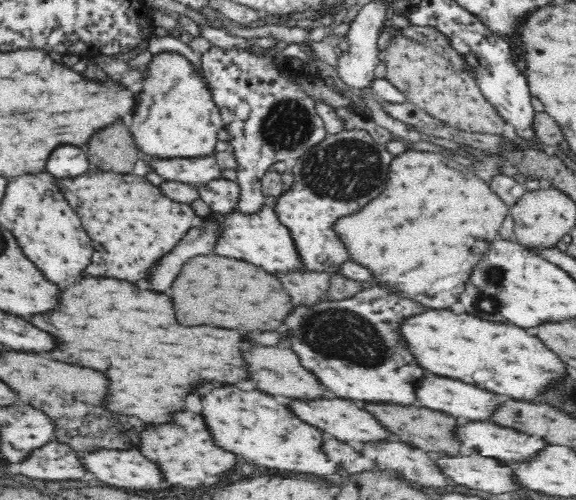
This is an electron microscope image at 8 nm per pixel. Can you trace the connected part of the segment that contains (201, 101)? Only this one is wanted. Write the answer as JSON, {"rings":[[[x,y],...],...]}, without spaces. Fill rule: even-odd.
{"rings":[[[161,52],[153,55],[152,60],[141,92],[141,104],[131,126],[139,150],[161,160],[213,154],[224,124],[207,82],[191,62],[176,52]]]}

